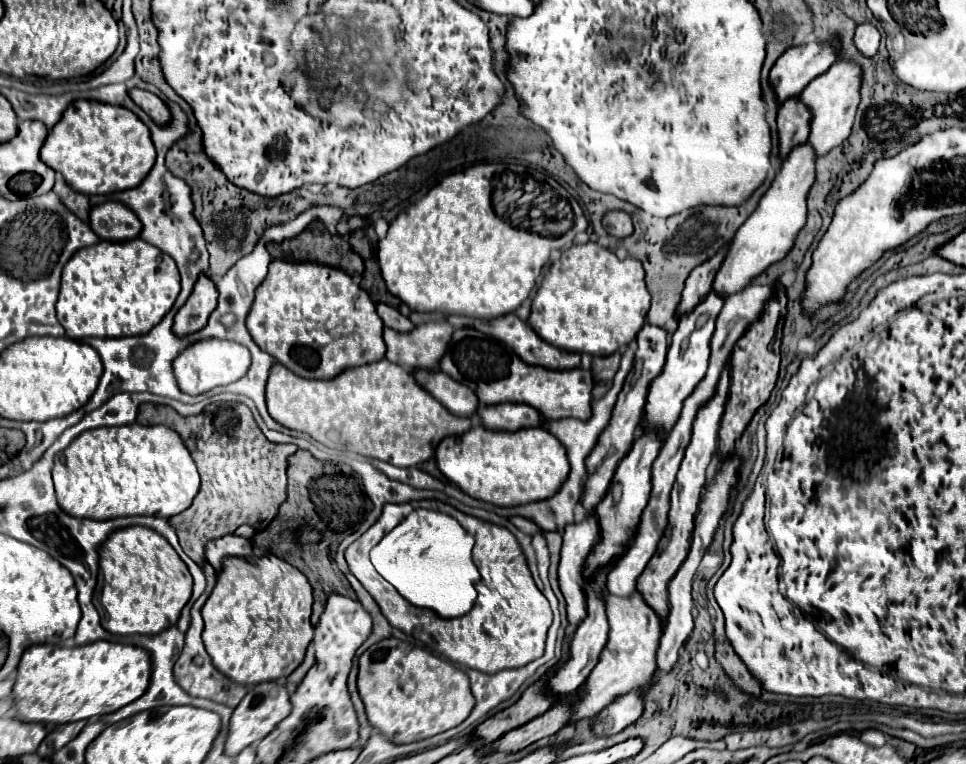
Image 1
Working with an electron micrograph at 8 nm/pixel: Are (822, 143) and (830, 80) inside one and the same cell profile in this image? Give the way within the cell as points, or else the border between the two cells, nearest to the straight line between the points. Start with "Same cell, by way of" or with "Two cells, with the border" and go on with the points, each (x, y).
Same cell, by way of (826, 111)

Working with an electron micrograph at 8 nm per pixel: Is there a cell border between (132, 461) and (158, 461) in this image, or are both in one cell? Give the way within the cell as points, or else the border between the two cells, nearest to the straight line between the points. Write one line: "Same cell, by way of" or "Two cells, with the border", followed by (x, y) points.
Same cell, by way of (138, 453), (158, 460)

